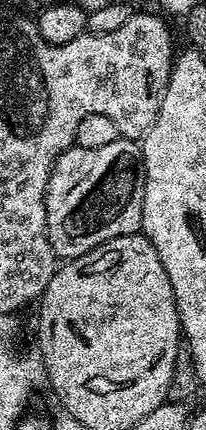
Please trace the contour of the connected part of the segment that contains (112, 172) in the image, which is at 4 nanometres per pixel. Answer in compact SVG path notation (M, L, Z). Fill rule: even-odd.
M117 138L104 146L65 148L52 164L46 186L46 226L53 253L65 261L94 252L107 240L141 231L142 148L135 139Z

